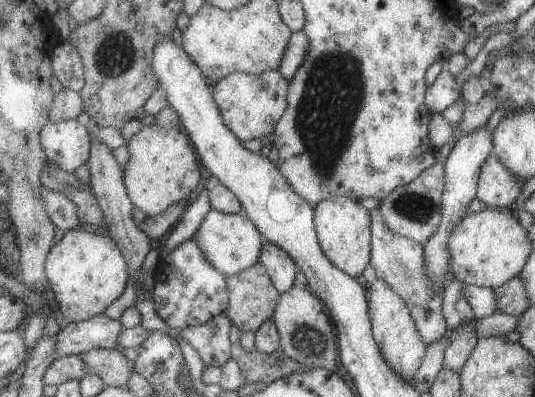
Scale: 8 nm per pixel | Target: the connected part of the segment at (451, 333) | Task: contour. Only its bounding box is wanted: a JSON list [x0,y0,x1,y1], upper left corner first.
[443,319,477,372]

